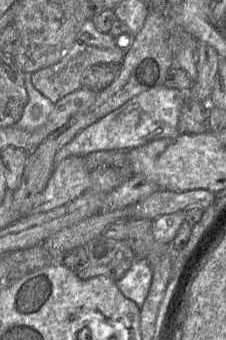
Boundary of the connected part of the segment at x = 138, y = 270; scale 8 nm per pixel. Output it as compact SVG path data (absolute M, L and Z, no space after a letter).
M137 258L125 275L116 281L121 293L139 308L145 302L152 282L152 269L145 259Z

